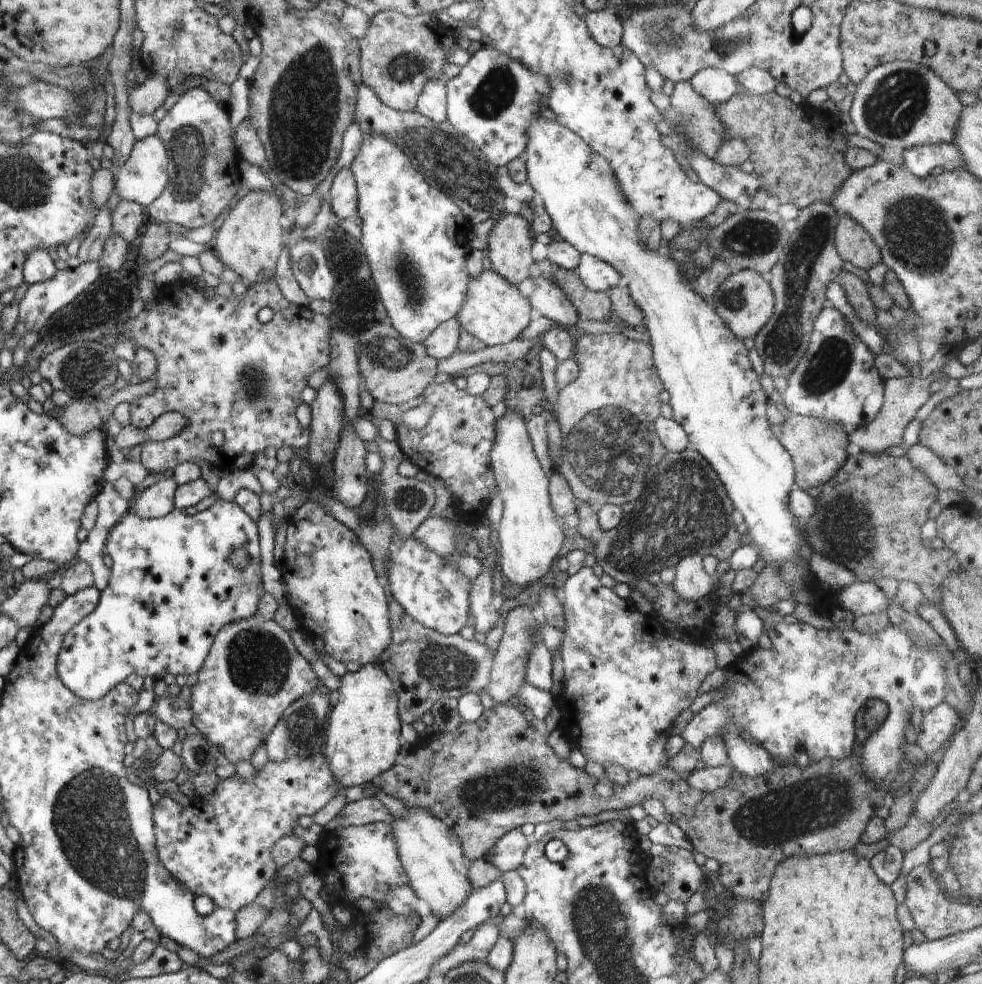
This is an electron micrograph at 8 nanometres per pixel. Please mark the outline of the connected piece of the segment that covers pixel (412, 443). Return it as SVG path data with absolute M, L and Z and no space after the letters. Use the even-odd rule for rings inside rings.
M452 380L446 381L443 384L436 384L434 381L422 392L421 396L414 398L403 404L387 404L379 401L374 401L374 407L370 410L376 420L390 420L396 427L396 441L400 444L400 448L405 453L405 456L418 466L420 471L435 476L440 480L444 480L448 486L448 492L454 496L452 506L456 509L456 514L464 520L466 524L478 527L484 519L488 502L490 498L497 495L496 482L492 469L489 468L488 454L494 446L496 440L496 416L492 407L488 406L480 396L472 396L467 390L458 390ZM420 402L430 402L434 406L434 414L430 418L430 422L422 429L410 429L404 424L403 415L412 409L412 406L420 406Z

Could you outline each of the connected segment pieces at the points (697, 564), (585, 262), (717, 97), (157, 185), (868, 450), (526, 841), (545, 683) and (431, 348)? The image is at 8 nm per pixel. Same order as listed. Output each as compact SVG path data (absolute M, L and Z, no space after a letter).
M688 554L682 558L676 568L676 579L672 586L686 602L698 602L714 590L720 577L708 576L703 568L703 559L698 554Z
M588 254L582 255L575 270L586 284L586 288L594 291L610 292L612 288L617 287L622 277L608 262Z
M715 67L698 70L689 82L694 92L711 104L730 100L738 88L734 77Z
M156 133L144 138L144 140L137 141L128 156L128 160L124 162L124 166L115 175L114 189L118 192L120 200L136 202L144 210L148 208L156 198L163 194L169 184L169 165L170 157L166 156L164 144L156 136Z
M892 378L883 384L883 406L880 413L870 424L856 428L849 436L849 443L855 444L862 454L872 456L888 455L891 448L903 443L906 426L915 418L916 413L929 400L931 378Z
M514 828L500 838L496 845L486 852L485 860L501 874L517 870L523 862L524 852L530 844L530 839L525 837L521 828Z
M544 642L530 648L530 654L526 658L526 681L540 690L550 691L552 680L553 656Z
M457 318L442 322L431 334L424 340L426 353L437 359L444 360L452 357L458 352L459 333L461 327Z

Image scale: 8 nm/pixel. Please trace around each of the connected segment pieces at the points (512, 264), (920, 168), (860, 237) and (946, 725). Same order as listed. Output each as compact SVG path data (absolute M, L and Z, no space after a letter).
M503 213L488 234L488 254L492 268L512 285L518 285L530 277L530 266L535 263L531 249L534 243L531 229L525 218L519 214Z
M953 144L916 146L916 148L906 148L900 153L904 158L904 166L918 178L926 178L938 166L944 171L964 169L964 156Z
M848 216L838 222L834 246L843 262L850 262L864 271L869 271L882 260L880 250L870 238L870 234Z
M946 702L934 706L923 714L922 732L918 732L916 744L922 749L922 753L930 757L933 753L944 746L946 741L951 741L952 733L957 722L957 712Z

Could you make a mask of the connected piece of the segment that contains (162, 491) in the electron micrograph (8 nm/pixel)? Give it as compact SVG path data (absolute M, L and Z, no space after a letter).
M173 477L160 480L131 501L131 510L144 519L164 517L174 509L176 488L178 485Z

